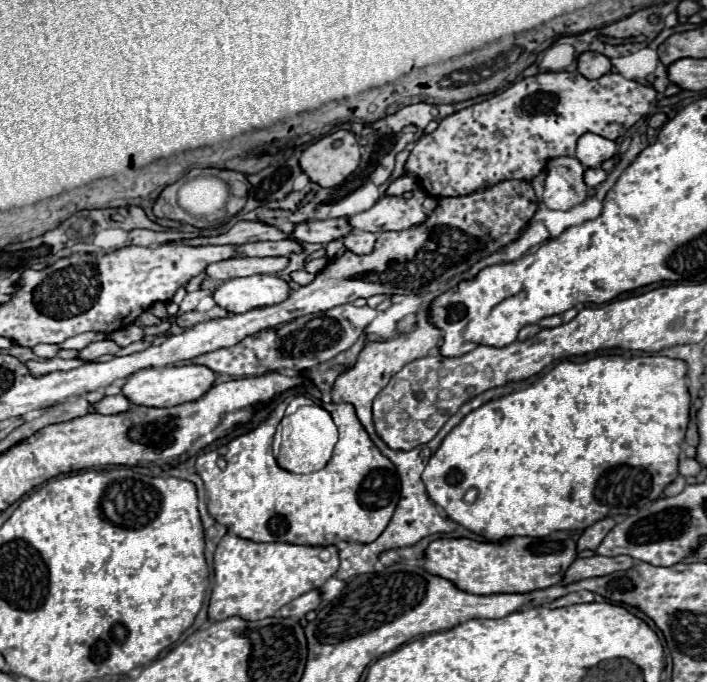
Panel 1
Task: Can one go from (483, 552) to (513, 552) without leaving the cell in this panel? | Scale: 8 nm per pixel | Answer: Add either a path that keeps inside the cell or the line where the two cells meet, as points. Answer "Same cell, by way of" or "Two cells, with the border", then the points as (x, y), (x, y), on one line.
Same cell, by way of (497, 549)

